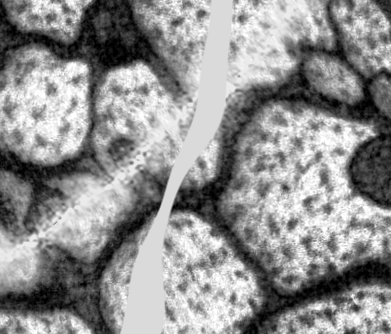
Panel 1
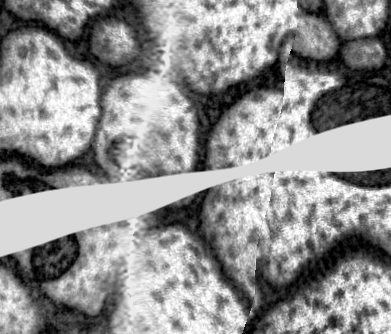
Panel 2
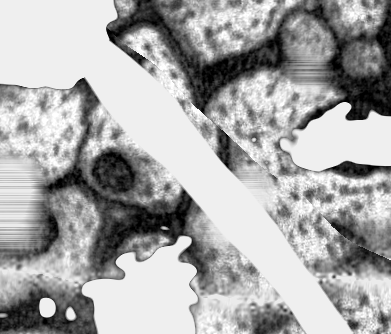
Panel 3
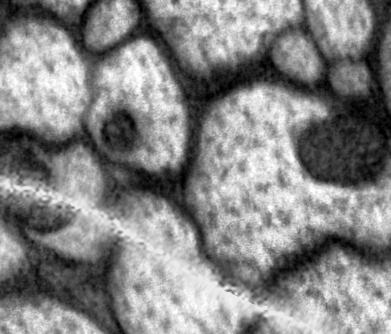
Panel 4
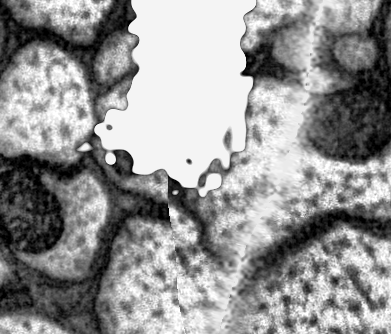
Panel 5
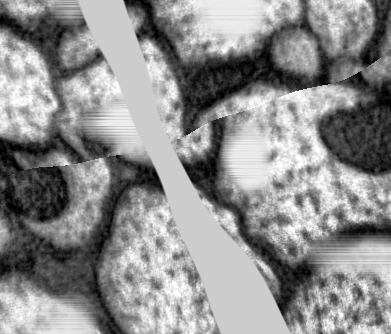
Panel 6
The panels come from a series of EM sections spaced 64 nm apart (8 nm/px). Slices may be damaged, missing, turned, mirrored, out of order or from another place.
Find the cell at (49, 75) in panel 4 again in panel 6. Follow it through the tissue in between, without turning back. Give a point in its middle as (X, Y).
(1, 92)

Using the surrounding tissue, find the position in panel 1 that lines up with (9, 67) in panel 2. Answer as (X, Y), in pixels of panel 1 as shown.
(4, 71)

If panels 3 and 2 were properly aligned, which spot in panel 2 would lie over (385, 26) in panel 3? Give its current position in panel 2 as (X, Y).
(383, 22)

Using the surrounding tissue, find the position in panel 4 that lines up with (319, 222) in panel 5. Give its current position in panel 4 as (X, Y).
(311, 244)

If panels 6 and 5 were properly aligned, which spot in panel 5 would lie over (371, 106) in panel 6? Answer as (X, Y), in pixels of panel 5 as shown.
(347, 88)

